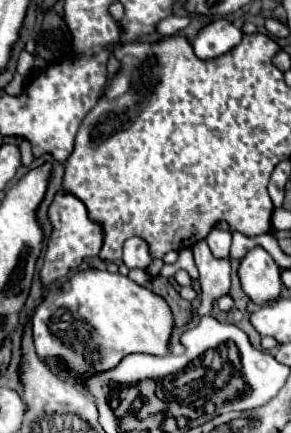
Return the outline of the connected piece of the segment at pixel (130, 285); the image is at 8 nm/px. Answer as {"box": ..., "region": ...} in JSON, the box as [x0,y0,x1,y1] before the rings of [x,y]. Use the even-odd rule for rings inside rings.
{"box":[33,270,173,390],"region":[[[85,270],[77,272],[71,278],[71,284],[66,284],[59,292],[45,295],[41,304],[33,314],[33,338],[35,350],[39,358],[53,358],[65,360],[65,372],[69,372],[69,382],[81,390],[87,390],[85,382],[101,372],[113,370],[125,356],[129,354],[153,354],[165,356],[169,354],[169,340],[173,334],[173,312],[167,300],[159,294],[153,294],[145,286],[135,284],[131,278],[101,270]]]}

